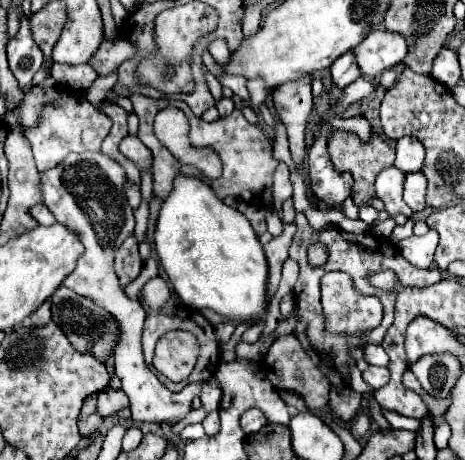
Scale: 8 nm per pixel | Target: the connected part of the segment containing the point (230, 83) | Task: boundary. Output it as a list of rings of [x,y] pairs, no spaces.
[[[212,67],[212,73],[218,77],[218,81],[222,83],[224,89],[230,89],[234,95],[238,95],[238,97],[244,99],[244,101],[250,99],[244,77],[240,77],[240,75],[222,75],[222,73],[218,71],[218,67]]]

